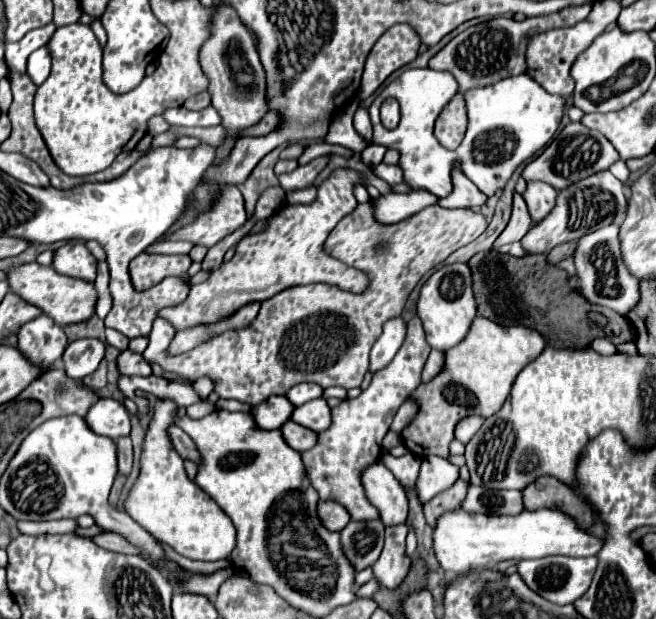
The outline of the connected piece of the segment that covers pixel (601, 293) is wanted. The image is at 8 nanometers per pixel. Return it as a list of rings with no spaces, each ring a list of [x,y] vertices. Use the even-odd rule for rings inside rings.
[[[612,222],[612,226],[604,226],[592,234],[586,234],[584,238],[578,240],[578,250],[574,254],[574,262],[576,262],[576,270],[578,270],[578,278],[580,278],[580,292],[592,302],[592,304],[600,304],[600,306],[608,306],[612,310],[616,310],[618,314],[626,316],[630,310],[634,310],[640,302],[640,282],[638,278],[634,278],[628,268],[624,266],[622,262],[622,256],[620,256],[620,242],[618,242],[618,230],[620,230],[620,224],[618,222]],[[600,244],[606,244],[610,248],[610,254],[614,258],[614,276],[604,276],[596,266],[594,262],[590,260],[592,258],[592,252],[596,246]]]

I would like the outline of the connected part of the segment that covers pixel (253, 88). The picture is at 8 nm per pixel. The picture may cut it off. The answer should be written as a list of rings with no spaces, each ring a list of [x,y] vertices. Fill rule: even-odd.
[[[218,4],[214,22],[212,22],[212,38],[204,42],[200,50],[200,62],[204,64],[204,74],[208,74],[210,86],[208,92],[212,94],[212,106],[218,110],[222,118],[222,128],[226,132],[224,142],[216,148],[216,158],[212,166],[218,166],[228,158],[236,140],[242,136],[244,130],[256,126],[268,112],[268,98],[266,98],[266,72],[258,58],[256,46],[244,24],[240,22],[236,10],[230,4]]]

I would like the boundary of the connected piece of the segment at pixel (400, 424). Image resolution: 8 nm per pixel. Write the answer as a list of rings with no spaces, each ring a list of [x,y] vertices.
[[[406,398],[404,404],[398,408],[398,412],[396,412],[396,416],[394,416],[394,422],[392,422],[390,430],[394,430],[396,434],[400,434],[400,432],[404,430],[404,426],[408,426],[408,422],[414,420],[414,416],[416,416],[418,410],[420,410],[420,408],[418,408],[418,402],[414,402],[412,398]]]

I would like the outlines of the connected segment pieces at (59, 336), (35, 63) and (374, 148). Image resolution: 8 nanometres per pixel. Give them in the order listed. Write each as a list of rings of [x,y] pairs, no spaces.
[[[46,314],[24,324],[18,332],[18,350],[26,356],[26,360],[36,364],[40,372],[54,368],[66,346],[68,338],[64,330]]]
[[[48,46],[38,48],[34,54],[30,54],[28,58],[28,76],[32,78],[32,82],[36,82],[38,86],[48,78],[50,74],[50,52],[46,50]]]
[[[370,144],[370,146],[362,152],[362,160],[364,160],[368,166],[376,166],[376,164],[382,162],[386,150],[388,150],[388,148],[384,148],[384,146],[380,146],[380,144]]]

